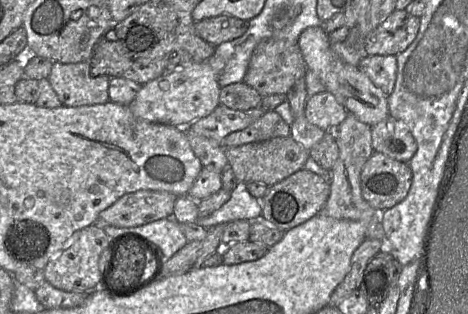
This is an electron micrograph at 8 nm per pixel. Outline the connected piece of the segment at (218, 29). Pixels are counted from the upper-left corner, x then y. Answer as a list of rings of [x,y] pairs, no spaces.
[[[233,16],[210,17],[195,22],[196,33],[215,47],[241,37],[248,27],[248,21]]]

